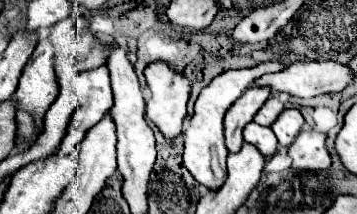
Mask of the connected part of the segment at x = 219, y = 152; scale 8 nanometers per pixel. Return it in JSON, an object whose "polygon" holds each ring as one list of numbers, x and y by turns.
{"polygon":[[269,61,269,63,261,63,257,67,251,69,237,69,237,71,225,71,219,77,215,77,199,95,197,103,195,103,195,113,191,117,189,127,183,131,183,139,185,139,185,153,183,153,183,165,189,169,189,173,207,189,217,191,225,179,227,179,227,167,225,167,225,159,227,159,227,147,225,147,225,139,223,139,223,117,227,113,227,109,241,97,241,93,261,75,265,73,275,73,281,71,283,63,279,61]]}

